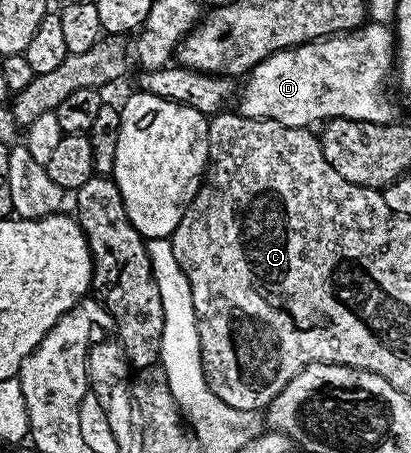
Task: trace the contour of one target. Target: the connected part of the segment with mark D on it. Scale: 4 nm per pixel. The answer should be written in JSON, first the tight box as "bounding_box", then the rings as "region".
{"bounding_box":[239,23,395,129],"region":[[[366,23],[352,33],[337,33],[321,41],[309,41],[265,57],[249,70],[244,78],[245,90],[240,90],[239,111],[244,117],[262,117],[287,127],[304,129],[326,119],[346,117],[349,121],[370,121],[388,125],[394,120],[393,105],[385,94],[385,80],[395,69],[395,33],[388,24]]]}

